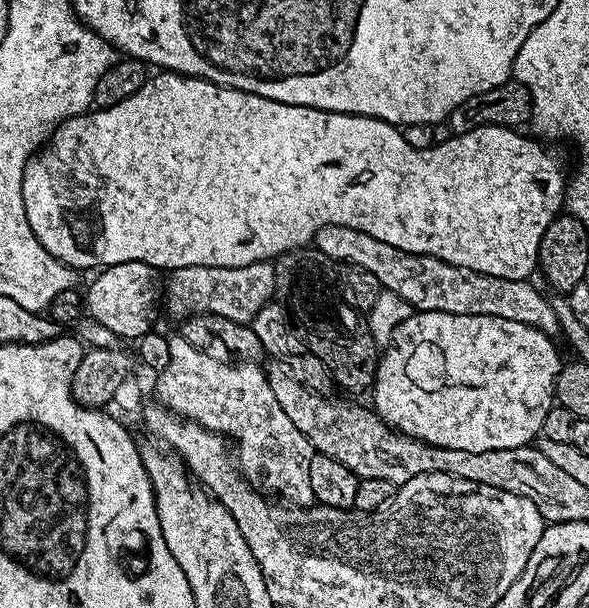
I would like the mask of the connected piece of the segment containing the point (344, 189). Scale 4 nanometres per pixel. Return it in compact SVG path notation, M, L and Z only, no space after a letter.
M159 72L148 77L147 83L137 92L133 92L133 96L129 96L125 100L121 100L121 104L113 104L112 106L104 106L96 109L94 112L84 112L75 114L72 118L64 118L59 125L51 131L51 137L43 143L41 149L25 164L23 169L23 179L21 180L21 196L25 200L25 216L29 220L29 228L33 228L33 236L37 236L37 240L41 240L41 248L45 248L45 252L49 252L59 262L65 263L66 266L74 268L76 271L82 272L90 266L107 267L117 264L125 264L126 261L140 261L142 264L147 264L155 267L160 272L170 272L179 268L186 268L189 265L207 265L209 268L241 268L243 265L251 265L254 262L266 262L274 260L286 250L297 250L307 248L315 241L315 233L321 228L332 226L333 224L341 224L349 228L357 228L357 232L365 232L369 236L373 236L373 240L381 240L385 244L393 244L393 248L404 250L407 254L424 254L430 258L440 258L445 264L453 264L457 268L469 268L478 274L485 276L501 276L501 280L521 280L528 281L536 273L539 265L539 245L541 244L541 236L545 232L545 228L549 228L549 224L553 224L553 220L559 217L565 206L565 174L563 178L563 170L559 167L559 162L546 150L542 141L536 140L534 137L526 138L523 132L509 126L482 126L481 128L473 128L473 132L465 132L458 136L447 136L443 143L434 144L428 147L427 150L418 150L410 147L403 139L403 131L398 126L390 126L388 122L383 122L379 118L366 118L360 114L338 114L332 110L318 110L312 106L294 106L293 104L281 104L277 100L269 100L265 96L257 96L250 94L244 90L234 90L228 86L219 86L216 82L207 82L204 78L189 78L185 74L173 74L170 72Z

